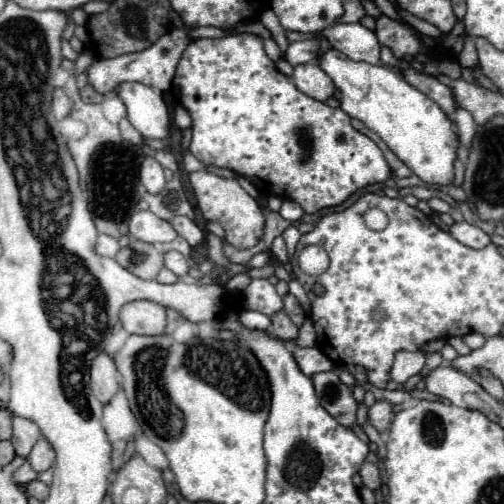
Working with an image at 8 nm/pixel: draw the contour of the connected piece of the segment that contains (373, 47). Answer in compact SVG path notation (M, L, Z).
M334 24L322 30L328 42L346 54L350 60L362 60L368 64L380 62L380 44L372 30L362 24Z

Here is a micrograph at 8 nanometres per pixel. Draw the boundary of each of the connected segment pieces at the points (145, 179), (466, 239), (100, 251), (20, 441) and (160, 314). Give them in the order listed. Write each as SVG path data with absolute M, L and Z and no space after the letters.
M144 156L140 166L140 182L150 194L158 194L162 190L162 186L166 184L166 178L164 178L164 168L156 158Z
M456 222L450 226L450 234L468 248L484 248L490 244L490 236L468 222Z
M100 234L100 236L98 236L98 242L94 244L94 250L96 250L96 254L102 256L102 258L112 258L112 260L116 260L116 254L118 254L120 246L118 246L118 240L116 240L116 238L106 236L106 234Z
M14 416L12 444L14 444L18 456L28 456L40 436L42 436L40 428L34 422L30 422L26 418L20 418L20 416Z
M150 300L128 302L120 310L120 320L126 332L160 336L166 330L166 308Z

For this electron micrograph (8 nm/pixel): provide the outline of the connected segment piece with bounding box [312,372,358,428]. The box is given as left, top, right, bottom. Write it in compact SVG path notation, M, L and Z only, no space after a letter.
M320 372L312 376L316 396L320 404L326 408L326 412L336 418L342 426L352 428L356 422L356 400L352 398L352 392L346 384L338 380L336 372Z

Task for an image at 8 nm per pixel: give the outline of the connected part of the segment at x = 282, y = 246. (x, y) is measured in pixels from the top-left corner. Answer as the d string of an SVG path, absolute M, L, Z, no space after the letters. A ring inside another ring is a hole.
M278 236L278 238L272 242L270 252L272 252L274 258L278 258L280 262L288 262L288 250L286 250L286 242L284 242L282 236Z

